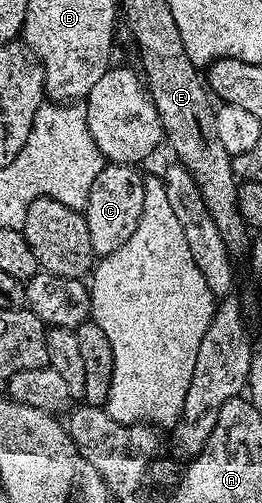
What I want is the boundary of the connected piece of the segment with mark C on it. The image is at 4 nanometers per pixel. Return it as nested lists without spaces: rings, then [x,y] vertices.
[[[103,165],[100,176],[92,180],[92,192],[88,192],[86,201],[86,223],[88,233],[92,236],[92,248],[95,255],[105,256],[116,252],[136,232],[136,224],[140,224],[140,212],[144,212],[144,184],[146,178],[137,165],[120,166]]]

